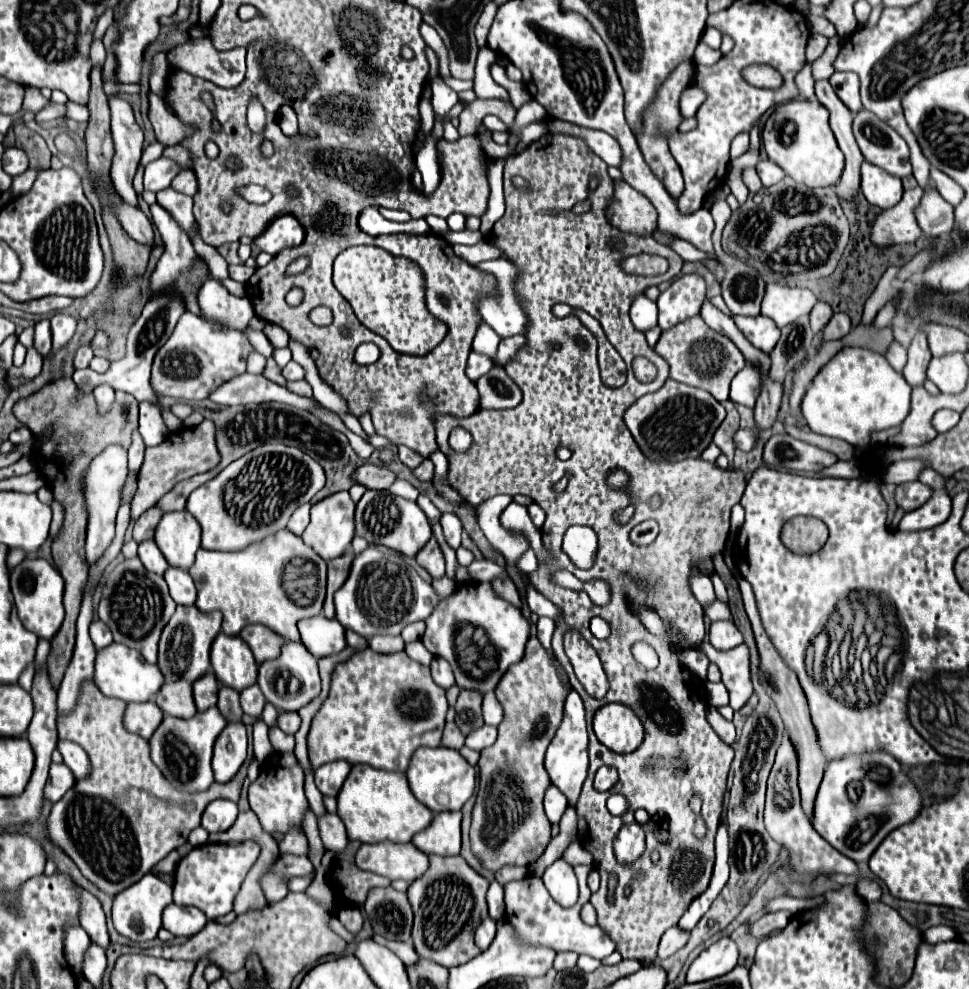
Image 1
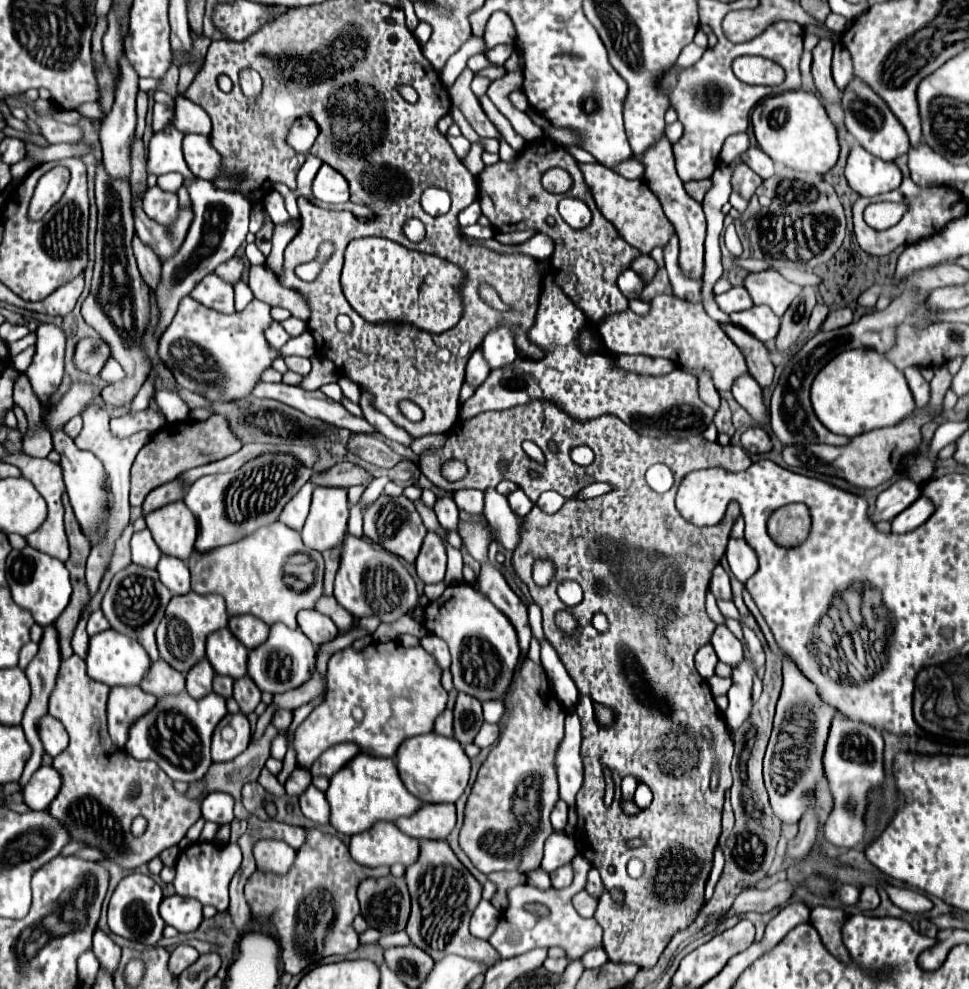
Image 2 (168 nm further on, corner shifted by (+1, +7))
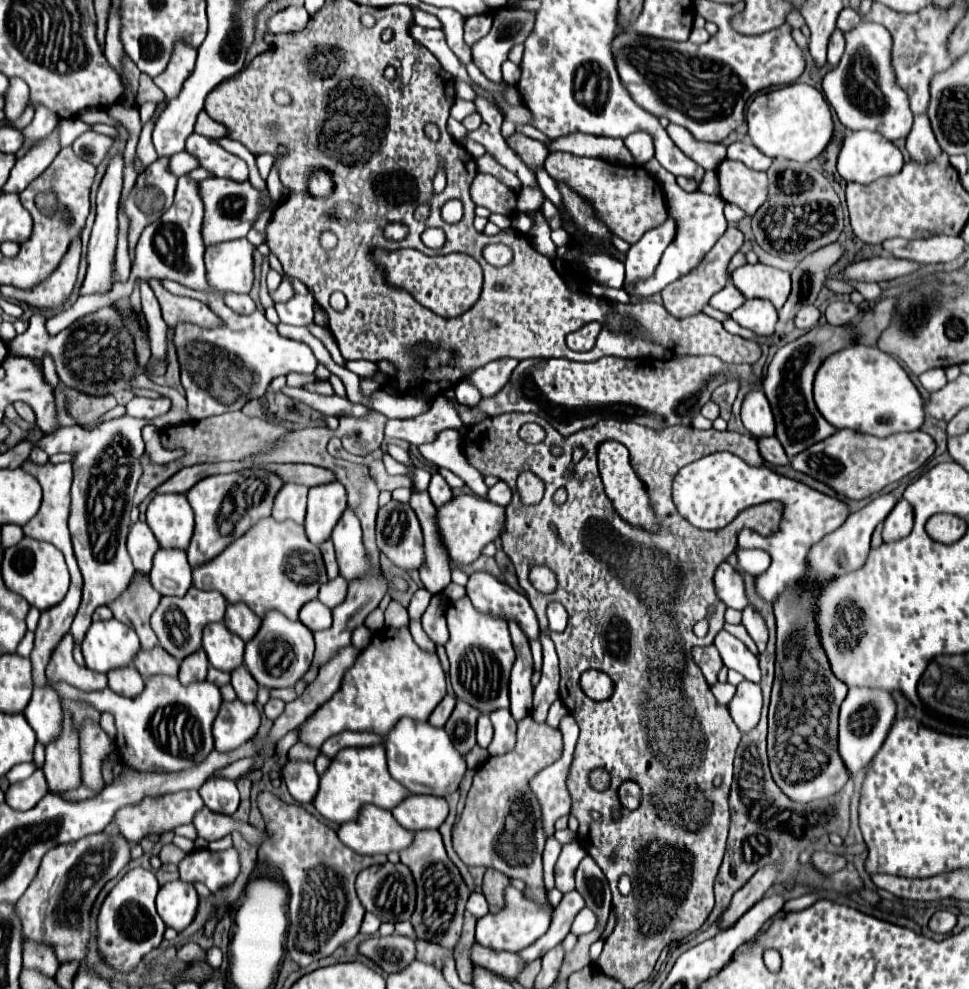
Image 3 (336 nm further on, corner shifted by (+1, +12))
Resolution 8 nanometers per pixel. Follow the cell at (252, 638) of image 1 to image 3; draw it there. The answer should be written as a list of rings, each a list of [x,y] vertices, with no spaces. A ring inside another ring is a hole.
[[[229,604],[223,622],[243,642],[249,642],[261,628],[261,618],[255,616],[255,612],[251,612],[245,604]]]

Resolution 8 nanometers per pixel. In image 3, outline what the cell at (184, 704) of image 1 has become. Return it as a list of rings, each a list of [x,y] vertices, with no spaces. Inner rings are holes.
[[[155,646],[153,650],[141,650],[139,656],[135,656],[135,668],[143,676],[143,680],[165,674],[165,676],[177,676],[179,674],[179,662],[173,656],[167,656],[163,648]]]

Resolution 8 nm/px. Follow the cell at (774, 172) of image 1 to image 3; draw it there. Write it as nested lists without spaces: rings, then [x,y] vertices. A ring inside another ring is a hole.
[[[733,142],[727,148],[727,158],[739,160],[745,166],[749,166],[753,170],[763,170],[763,172],[771,166],[771,158],[765,156],[763,152],[759,152],[753,144],[747,144],[747,142]]]

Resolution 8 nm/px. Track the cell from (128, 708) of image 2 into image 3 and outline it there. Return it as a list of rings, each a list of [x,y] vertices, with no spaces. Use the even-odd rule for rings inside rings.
[[[119,668],[119,672],[109,672],[109,688],[119,694],[119,696],[127,696],[127,698],[135,698],[143,692],[145,682],[139,676],[139,672],[135,672],[135,668]]]

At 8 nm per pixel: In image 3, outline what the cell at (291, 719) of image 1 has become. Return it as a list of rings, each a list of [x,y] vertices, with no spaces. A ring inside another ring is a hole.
[[[271,698],[271,700],[265,704],[265,716],[267,716],[269,720],[277,720],[277,718],[283,714],[283,710],[285,710],[285,702],[283,702],[283,700]]]

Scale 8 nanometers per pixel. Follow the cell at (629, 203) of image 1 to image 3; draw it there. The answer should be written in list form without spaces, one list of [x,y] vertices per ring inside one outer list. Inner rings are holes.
[[[551,152],[545,160],[549,176],[555,180],[569,182],[575,192],[585,196],[595,210],[599,210],[599,220],[603,220],[615,236],[635,244],[641,236],[661,226],[667,220],[667,206],[663,200],[663,188],[643,166],[621,166],[605,162],[599,158],[581,158],[569,152]]]

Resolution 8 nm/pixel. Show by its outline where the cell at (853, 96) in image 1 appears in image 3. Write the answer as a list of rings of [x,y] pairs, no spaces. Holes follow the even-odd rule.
[[[839,32],[839,38],[831,38],[829,52],[827,52],[827,62],[835,68],[835,66],[839,64],[839,60],[841,60],[843,52],[845,52],[845,38],[843,38],[843,34]]]

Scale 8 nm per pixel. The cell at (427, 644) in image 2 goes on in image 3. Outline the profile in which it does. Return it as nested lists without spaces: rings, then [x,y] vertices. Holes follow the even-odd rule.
[[[433,596],[429,608],[423,614],[423,630],[427,632],[427,636],[437,644],[437,646],[445,646],[449,640],[449,630],[445,624],[445,608],[443,608],[443,598],[441,596]]]

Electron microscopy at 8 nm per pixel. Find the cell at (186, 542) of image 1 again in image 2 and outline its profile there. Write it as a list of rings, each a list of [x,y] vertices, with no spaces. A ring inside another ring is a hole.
[[[183,501],[163,505],[145,519],[163,555],[189,559],[197,537],[197,519]]]

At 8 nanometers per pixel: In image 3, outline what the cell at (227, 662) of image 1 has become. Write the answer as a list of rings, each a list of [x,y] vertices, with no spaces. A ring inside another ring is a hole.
[[[223,622],[207,624],[203,630],[203,650],[209,656],[211,666],[223,672],[231,672],[243,664],[245,642],[227,630]]]

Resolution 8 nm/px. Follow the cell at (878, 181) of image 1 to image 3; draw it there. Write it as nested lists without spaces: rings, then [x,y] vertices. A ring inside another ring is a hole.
[[[859,130],[859,132],[849,132],[845,136],[841,152],[839,152],[839,162],[837,162],[837,170],[845,182],[871,184],[879,178],[899,174],[901,168],[903,168],[903,154],[897,150],[893,142],[883,140],[883,136],[879,136],[877,132]]]

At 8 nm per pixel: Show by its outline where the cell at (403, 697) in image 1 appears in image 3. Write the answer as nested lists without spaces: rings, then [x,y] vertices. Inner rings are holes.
[[[383,628],[383,630],[375,632],[371,644],[357,656],[355,664],[345,670],[345,676],[341,680],[341,688],[333,694],[333,698],[327,700],[313,716],[309,716],[309,720],[305,724],[301,724],[297,728],[299,742],[319,750],[321,744],[329,736],[335,736],[335,734],[345,732],[345,730],[373,732],[385,740],[387,734],[395,728],[395,724],[405,716],[419,720],[419,722],[427,722],[431,712],[435,710],[435,706],[443,700],[443,696],[445,696],[445,672],[439,664],[437,654],[421,650],[415,644],[415,640],[411,638],[409,628],[401,628],[401,630]]]

